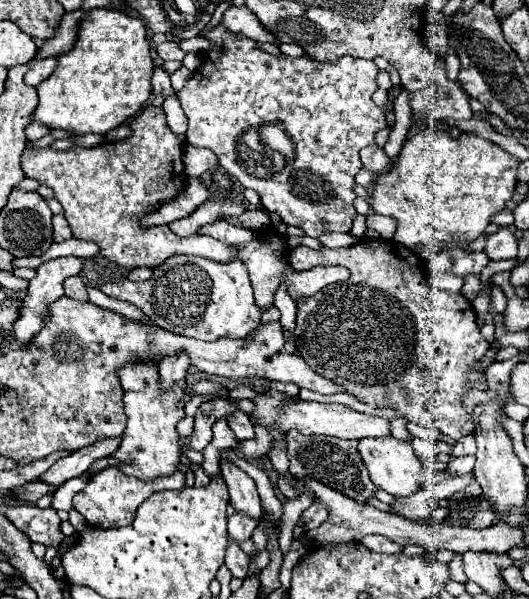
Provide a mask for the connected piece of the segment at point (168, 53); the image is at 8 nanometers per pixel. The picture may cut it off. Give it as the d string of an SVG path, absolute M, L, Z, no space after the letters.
M163 41L161 45L155 47L155 51L163 61L167 61L167 59L183 59L185 57L185 51L175 41Z

